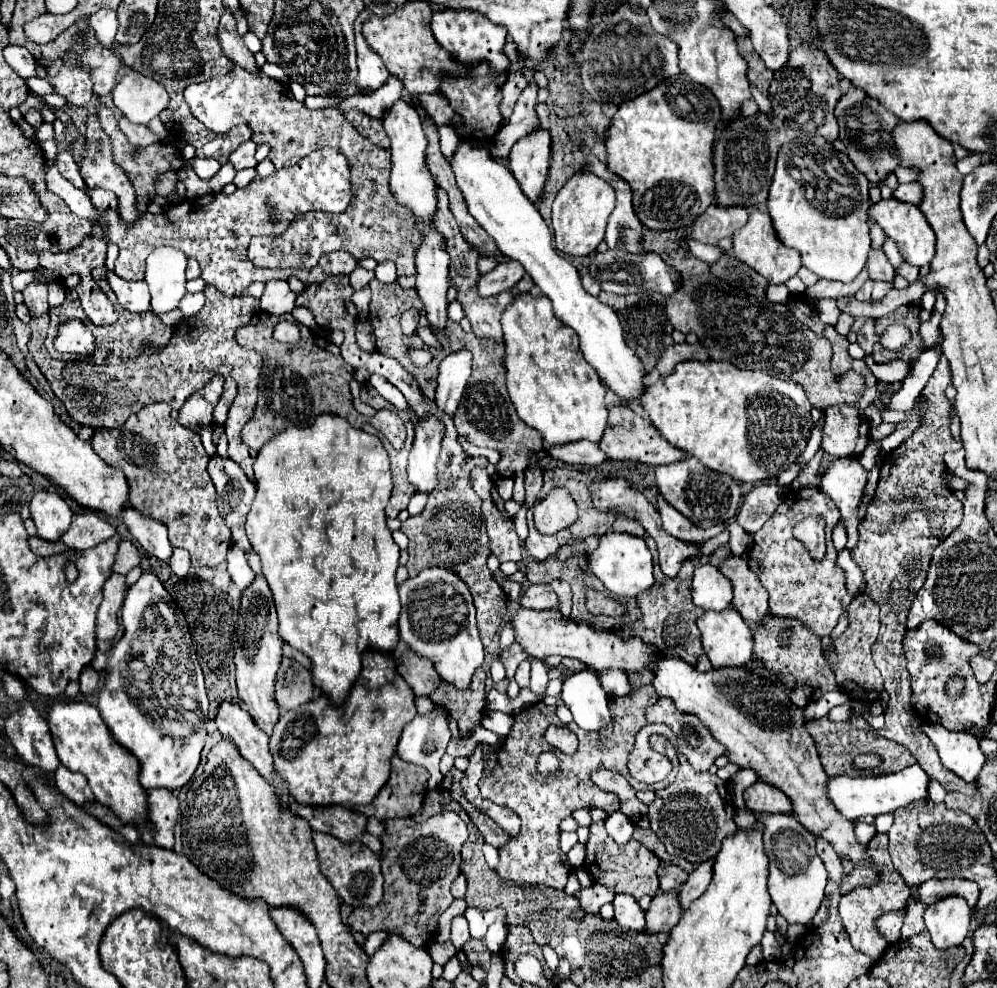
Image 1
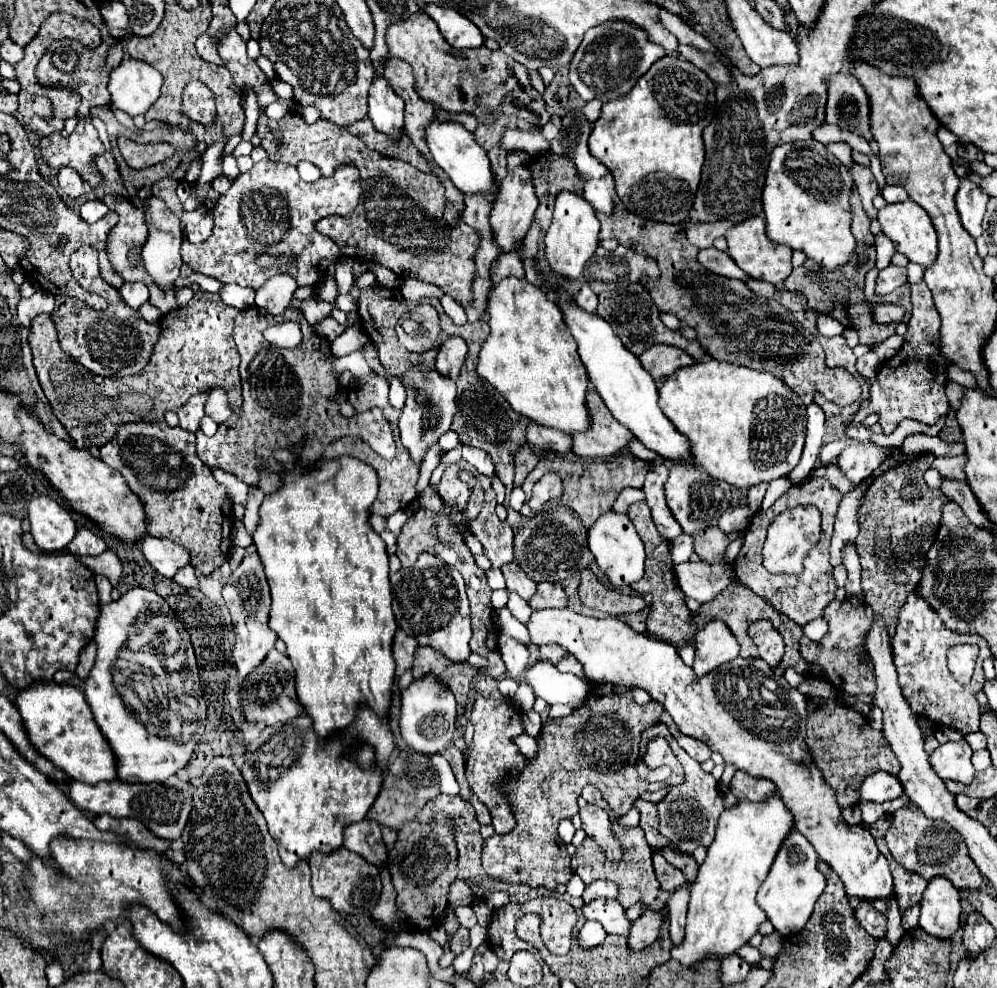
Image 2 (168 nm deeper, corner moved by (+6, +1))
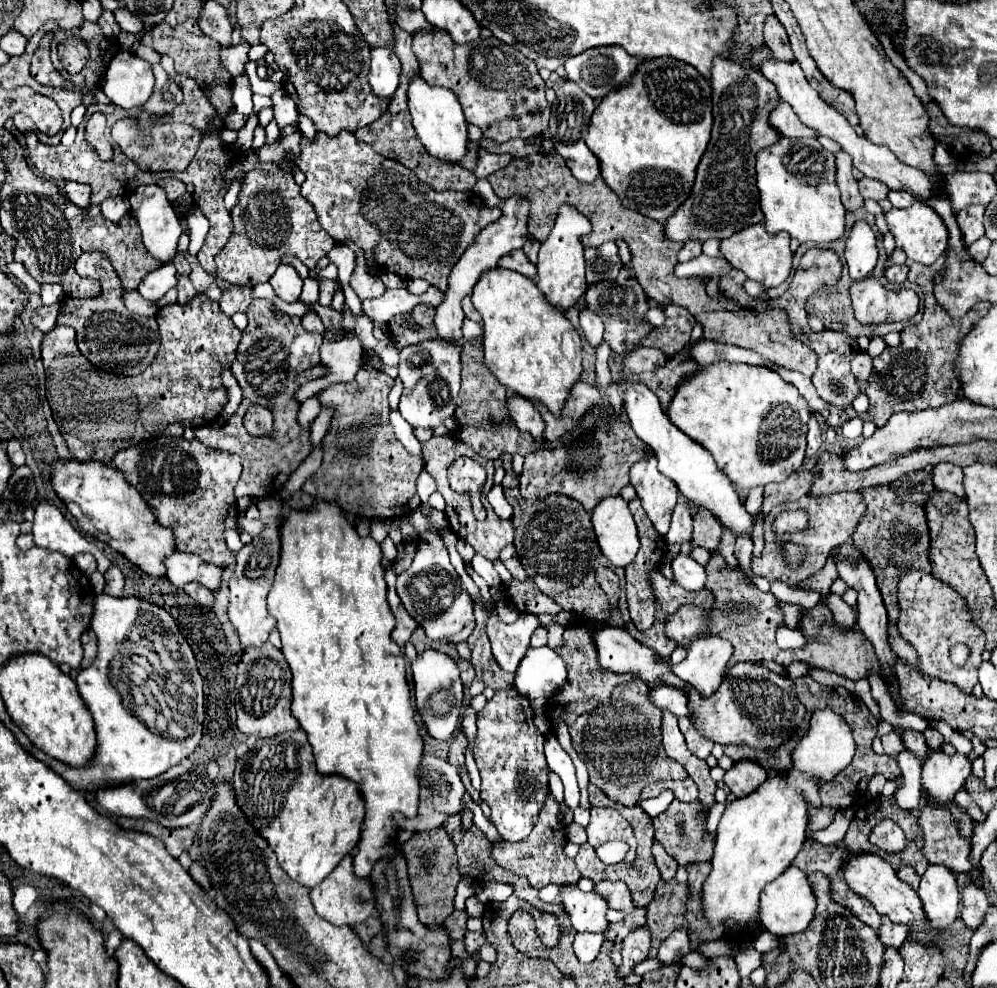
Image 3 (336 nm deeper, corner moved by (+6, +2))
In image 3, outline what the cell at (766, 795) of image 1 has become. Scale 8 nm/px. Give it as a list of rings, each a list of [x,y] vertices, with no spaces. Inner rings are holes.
[[[738,760],[734,762],[734,766],[724,774],[724,782],[726,786],[732,790],[732,794],[736,794],[738,798],[748,796],[750,792],[754,792],[764,780],[768,778],[766,770],[754,762],[754,760]]]

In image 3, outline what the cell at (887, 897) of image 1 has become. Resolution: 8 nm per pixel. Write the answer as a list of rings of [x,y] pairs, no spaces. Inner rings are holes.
[[[884,916],[884,922],[886,922],[886,946],[892,946],[892,948],[900,948],[906,940],[906,934],[908,934],[908,928],[904,926],[896,926],[888,920],[888,916]]]

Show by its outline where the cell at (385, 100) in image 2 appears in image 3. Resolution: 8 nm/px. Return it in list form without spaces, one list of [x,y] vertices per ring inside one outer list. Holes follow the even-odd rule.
[[[372,48],[368,82],[376,96],[394,96],[400,80],[400,60],[388,48]]]

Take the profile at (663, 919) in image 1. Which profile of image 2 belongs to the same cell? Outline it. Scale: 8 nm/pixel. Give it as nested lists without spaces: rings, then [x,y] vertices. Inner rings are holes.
[[[654,909],[644,911],[632,923],[632,931],[628,935],[630,949],[632,951],[642,951],[648,945],[652,945],[658,939],[658,931],[660,931],[662,923],[664,923],[664,913],[662,911],[654,911]]]

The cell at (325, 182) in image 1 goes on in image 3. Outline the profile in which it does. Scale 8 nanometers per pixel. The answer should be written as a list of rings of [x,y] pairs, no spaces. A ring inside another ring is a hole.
[[[258,164],[254,170],[250,170],[246,174],[242,188],[238,192],[238,204],[230,216],[234,220],[232,240],[228,240],[224,250],[216,256],[216,266],[218,266],[218,276],[232,284],[256,286],[260,282],[270,280],[270,276],[276,272],[280,258],[284,254],[294,254],[310,270],[314,270],[318,260],[334,248],[332,236],[328,232],[324,232],[324,228],[320,226],[312,204],[308,204],[308,200],[304,200],[304,196],[300,194],[300,186],[294,182],[292,174],[282,172],[280,168],[276,168],[276,164]]]

